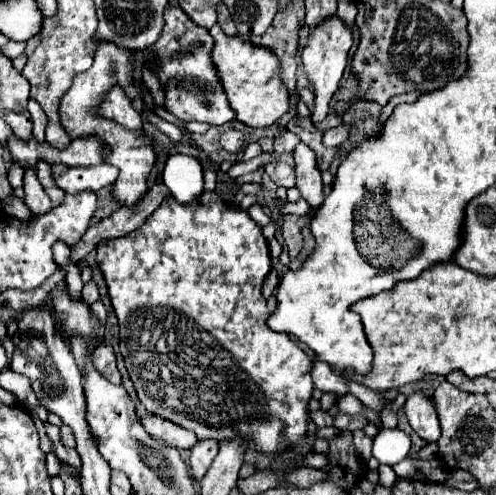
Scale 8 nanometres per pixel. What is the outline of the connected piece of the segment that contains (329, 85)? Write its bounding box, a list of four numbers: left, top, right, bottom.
[301,17,353,123]

